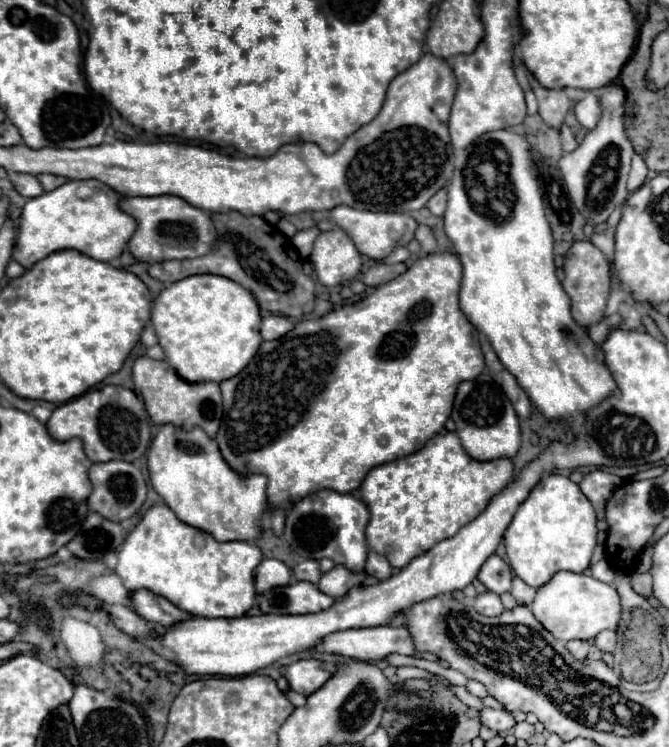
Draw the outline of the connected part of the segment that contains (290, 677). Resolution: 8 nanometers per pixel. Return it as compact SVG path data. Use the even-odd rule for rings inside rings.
M307 658L307 660L295 660L287 664L283 676L287 678L291 690L303 696L309 696L317 688L321 688L331 678L333 672L335 672L335 664L329 664L329 670L327 670L321 660Z

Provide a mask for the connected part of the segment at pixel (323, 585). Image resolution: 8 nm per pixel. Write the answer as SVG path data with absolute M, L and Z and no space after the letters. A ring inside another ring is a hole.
M335 566L331 572L323 574L319 580L319 590L331 598L341 598L349 588L365 582L365 572L355 572L347 566Z

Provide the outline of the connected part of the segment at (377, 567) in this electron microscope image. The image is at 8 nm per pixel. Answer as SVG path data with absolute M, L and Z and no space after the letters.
M369 550L369 552L367 552L365 572L371 574L371 576L375 576L375 578L379 578L379 580L385 580L385 578L389 578L389 576L393 574L393 568L391 568L391 564L385 560L385 556Z

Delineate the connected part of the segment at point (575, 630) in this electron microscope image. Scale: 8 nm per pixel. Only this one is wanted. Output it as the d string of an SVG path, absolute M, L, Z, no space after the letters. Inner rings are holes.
M557 572L545 586L537 590L535 600L531 602L535 618L559 640L589 640L603 630L617 630L621 622L621 598L613 584L595 580L589 574L575 572Z

